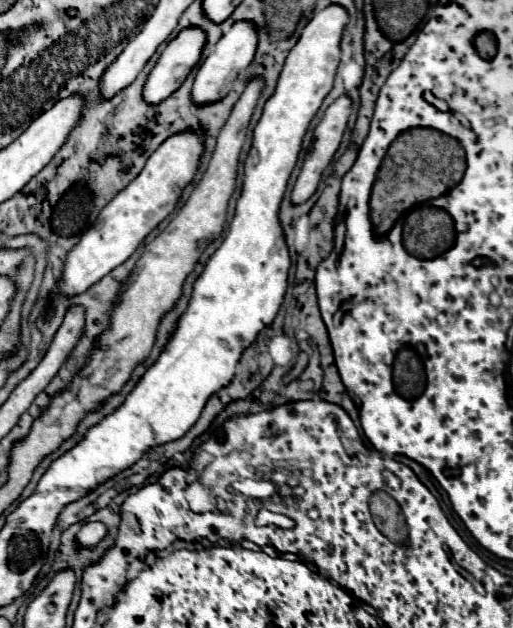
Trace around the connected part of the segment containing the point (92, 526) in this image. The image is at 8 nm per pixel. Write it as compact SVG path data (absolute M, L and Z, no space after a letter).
M85 523L75 537L77 549L93 549L107 535L107 527L103 523Z

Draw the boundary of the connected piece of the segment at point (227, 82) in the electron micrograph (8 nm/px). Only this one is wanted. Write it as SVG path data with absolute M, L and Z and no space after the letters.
M235 21L231 25L231 29L215 43L213 53L201 63L201 67L195 75L195 83L193 83L193 101L213 103L213 101L219 101L221 97L225 97L229 93L233 81L237 79L237 75L241 71L245 71L247 65L253 61L255 49L257 49L255 25L251 21Z

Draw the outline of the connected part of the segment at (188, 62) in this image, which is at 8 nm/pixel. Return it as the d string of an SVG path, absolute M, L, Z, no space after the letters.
M187 27L179 31L179 35L167 43L157 65L147 77L143 89L145 101L157 103L169 97L169 93L173 93L199 63L205 41L207 33L201 27Z

